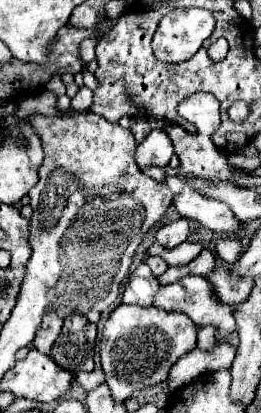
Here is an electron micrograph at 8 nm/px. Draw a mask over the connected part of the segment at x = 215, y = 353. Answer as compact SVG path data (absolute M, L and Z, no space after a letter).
M216 341L216 345L208 351L200 351L196 347L194 351L176 361L176 365L170 371L168 387L170 391L176 391L178 387L190 383L192 379L198 379L200 375L218 369L228 369L232 361L234 361L234 345L228 341Z

